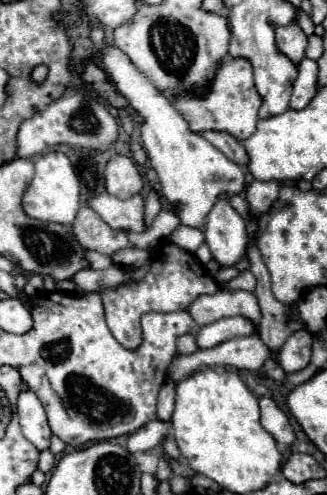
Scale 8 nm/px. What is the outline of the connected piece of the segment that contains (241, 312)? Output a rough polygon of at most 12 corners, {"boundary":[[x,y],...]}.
{"boundary":[[218,290],[188,306],[198,326],[226,316],[256,324],[260,308],[252,292]]}

